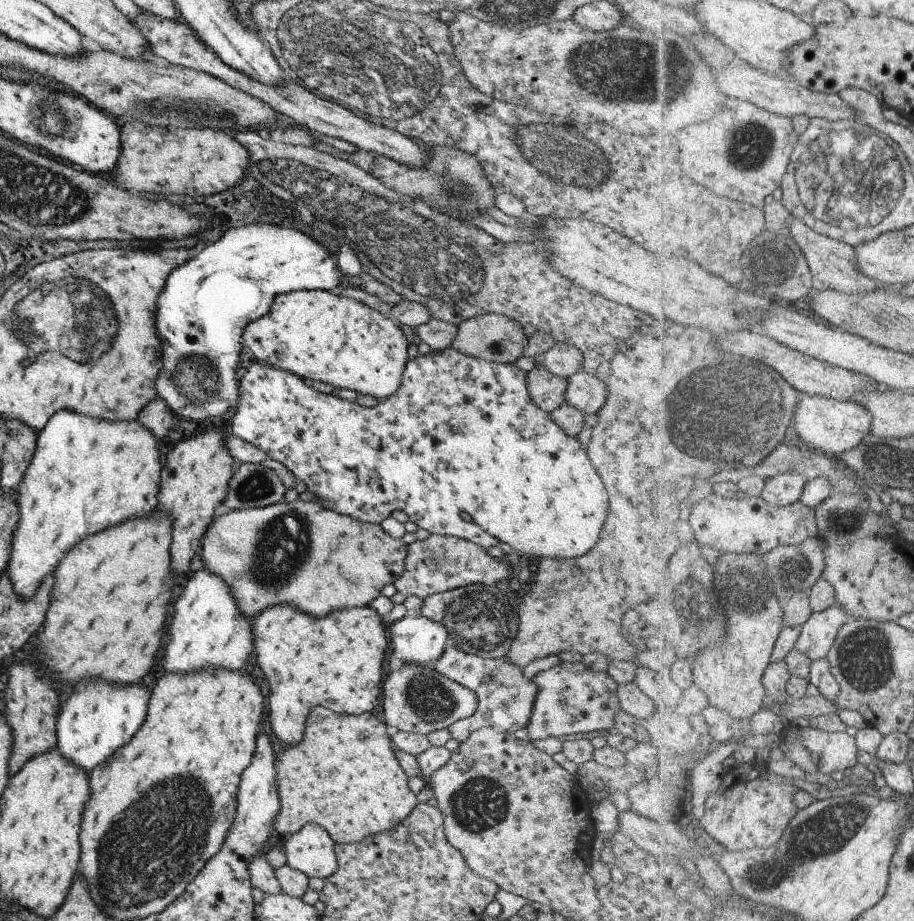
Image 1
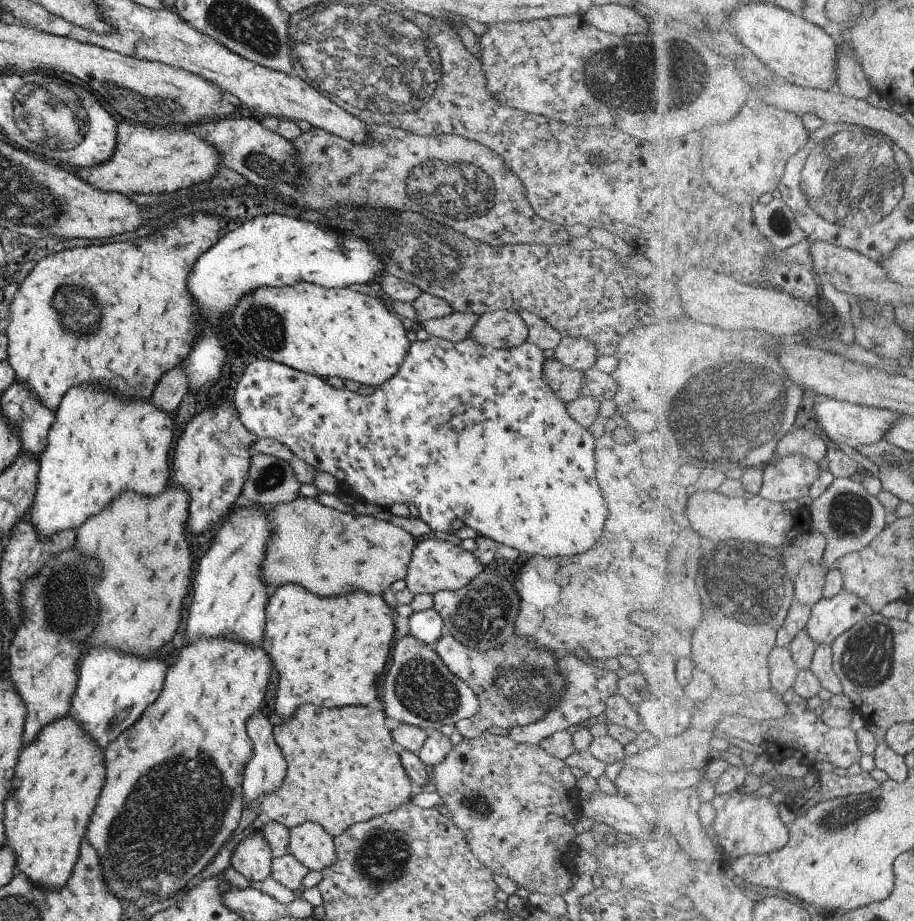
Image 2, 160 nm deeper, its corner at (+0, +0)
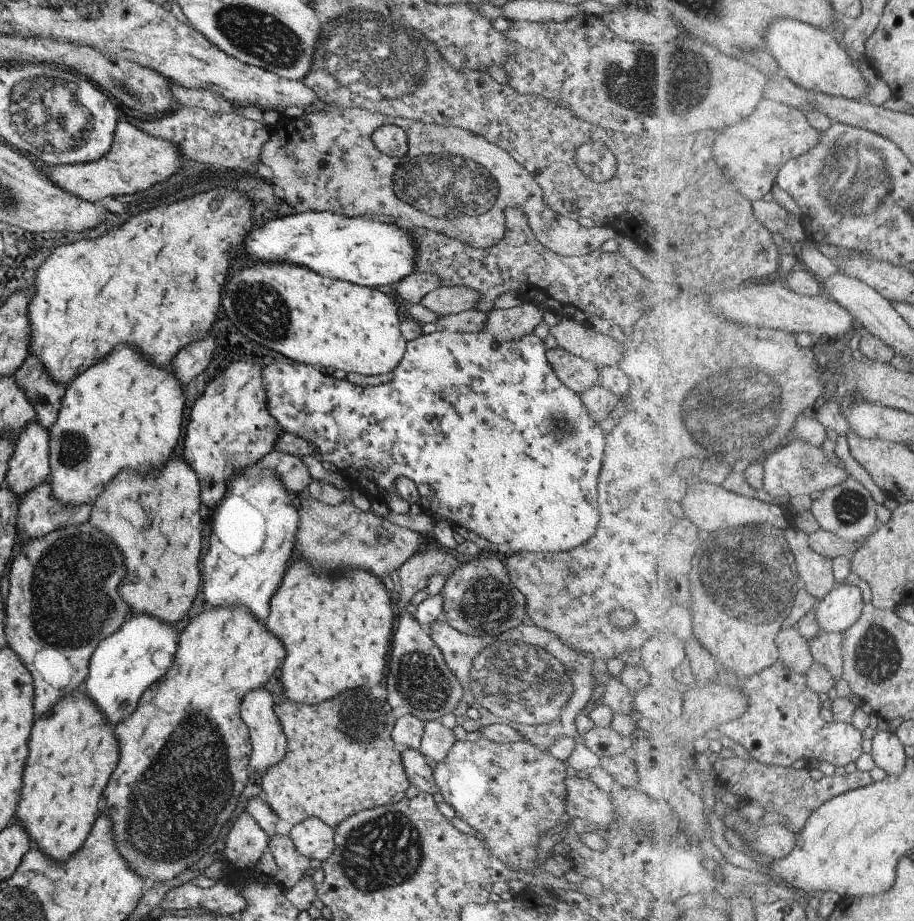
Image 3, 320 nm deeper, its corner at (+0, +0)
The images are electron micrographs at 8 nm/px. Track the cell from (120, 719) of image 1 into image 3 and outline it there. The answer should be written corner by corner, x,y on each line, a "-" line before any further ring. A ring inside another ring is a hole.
133,613
113,634
97,643
81,688
112,726
128,717
141,693
172,666
179,630
180,624
163,622
149,613

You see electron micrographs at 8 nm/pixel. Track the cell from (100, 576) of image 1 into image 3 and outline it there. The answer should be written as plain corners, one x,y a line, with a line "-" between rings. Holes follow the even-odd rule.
169,456
161,470
141,476
120,470
90,506
91,526
109,534
123,554
127,576
117,592
129,602
131,612
149,613
163,622
182,624
199,592
201,518
199,486
193,470
179,458

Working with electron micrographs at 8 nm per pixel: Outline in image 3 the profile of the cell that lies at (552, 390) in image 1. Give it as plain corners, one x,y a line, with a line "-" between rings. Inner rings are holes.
559,346
546,350
546,359
556,374
555,378
571,392
580,395
596,385
598,370
591,361

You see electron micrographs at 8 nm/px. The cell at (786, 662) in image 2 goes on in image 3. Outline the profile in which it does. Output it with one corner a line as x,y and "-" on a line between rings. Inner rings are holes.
783,628
775,644
779,648
780,661
791,670
799,674
805,674
813,667
814,657
805,638
800,636
798,628

